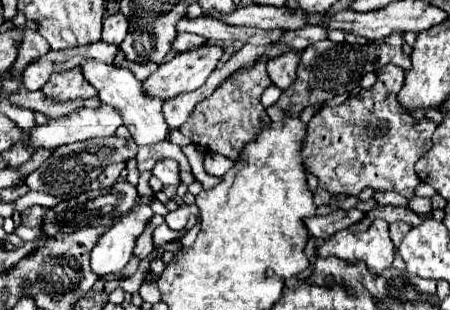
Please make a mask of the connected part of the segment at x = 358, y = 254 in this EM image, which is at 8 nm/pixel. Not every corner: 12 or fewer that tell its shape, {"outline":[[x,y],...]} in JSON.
{"outline":[[388,222],[366,232],[336,232],[318,248],[322,258],[366,262],[372,276],[392,266],[396,248]]}

